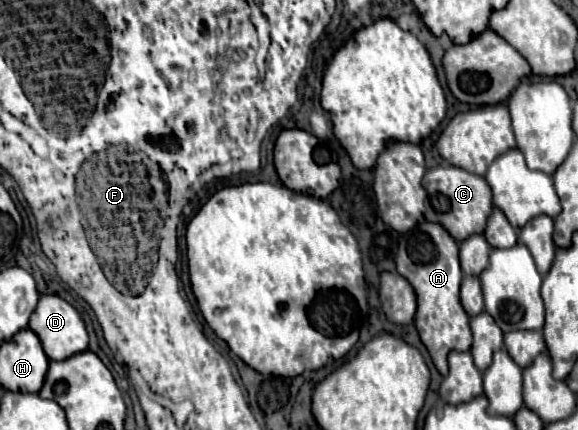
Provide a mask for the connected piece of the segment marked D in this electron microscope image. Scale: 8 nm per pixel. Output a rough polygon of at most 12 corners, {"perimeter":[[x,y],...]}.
{"perimeter":[[43,294],[29,328],[49,360],[87,350],[79,312]]}

